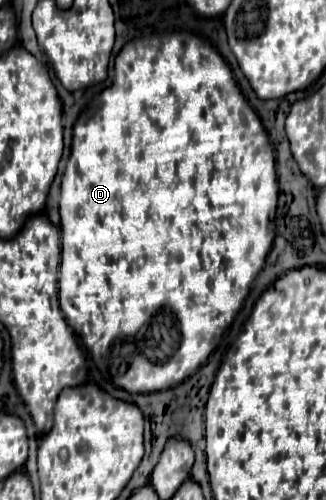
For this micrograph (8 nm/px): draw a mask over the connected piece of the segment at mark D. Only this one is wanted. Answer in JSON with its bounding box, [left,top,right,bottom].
[58,32,279,394]

